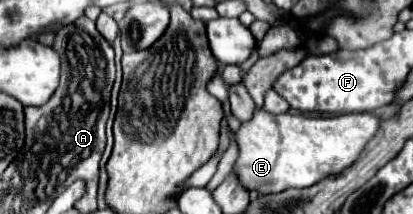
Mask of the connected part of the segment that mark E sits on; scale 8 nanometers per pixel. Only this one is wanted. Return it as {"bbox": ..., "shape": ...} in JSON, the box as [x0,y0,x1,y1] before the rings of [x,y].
{"bbox":[234,108,382,194],"shape":[[[258,108],[250,122],[244,122],[236,134],[240,156],[234,164],[240,182],[258,194],[276,194],[286,188],[314,186],[328,176],[342,174],[362,156],[366,144],[382,124],[376,114],[342,116],[304,116],[304,114],[268,114]]]}

